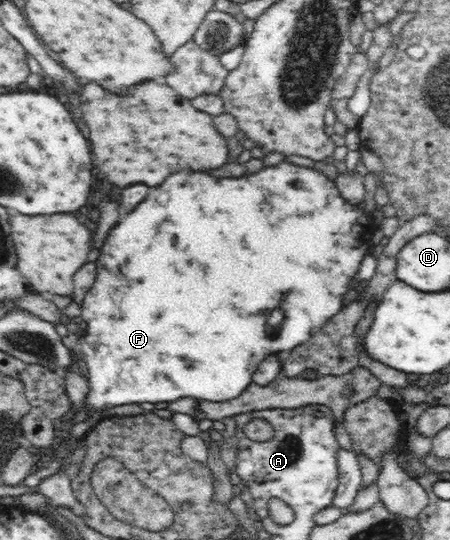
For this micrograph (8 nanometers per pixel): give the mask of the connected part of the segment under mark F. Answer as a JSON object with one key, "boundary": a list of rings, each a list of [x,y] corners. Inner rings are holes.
{"boundary":[[[285,161],[275,166],[263,167],[256,173],[245,174],[243,178],[213,178],[203,172],[179,172],[169,176],[161,186],[153,188],[149,196],[125,216],[125,220],[121,220],[111,230],[105,246],[101,248],[101,258],[95,262],[95,283],[80,305],[81,320],[87,326],[87,336],[79,338],[76,348],[87,366],[89,392],[83,406],[73,412],[69,424],[85,422],[93,410],[104,411],[113,406],[133,403],[141,405],[143,402],[171,403],[183,398],[225,402],[239,397],[252,384],[253,373],[261,361],[265,361],[271,353],[286,354],[301,345],[317,330],[322,329],[330,318],[341,312],[343,295],[351,290],[349,282],[373,244],[373,228],[375,226],[365,220],[365,214],[357,206],[349,206],[343,198],[339,198],[335,182],[331,182],[317,170],[293,166]],[[267,312],[285,314],[281,314],[279,324],[275,324],[275,320],[271,322],[271,314]]]}

